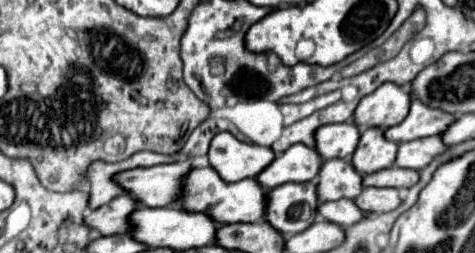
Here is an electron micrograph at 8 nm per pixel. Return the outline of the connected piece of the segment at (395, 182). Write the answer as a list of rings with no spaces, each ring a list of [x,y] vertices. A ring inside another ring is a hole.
[[[391,166],[373,174],[363,176],[363,186],[379,186],[379,188],[409,188],[419,180],[417,170],[405,170],[399,166]]]

